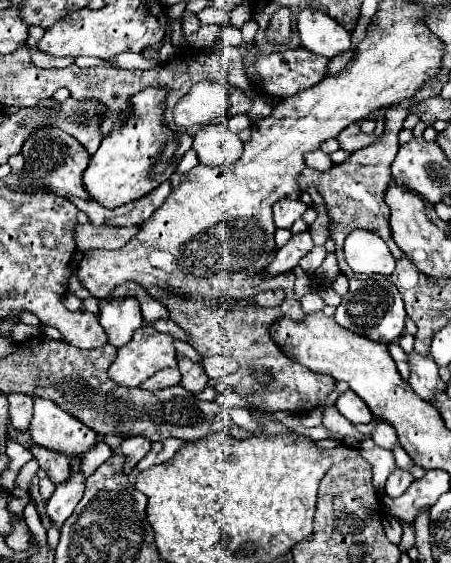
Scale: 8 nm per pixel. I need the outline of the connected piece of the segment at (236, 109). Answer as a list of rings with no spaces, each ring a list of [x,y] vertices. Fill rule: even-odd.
[[[230,87],[230,109],[228,109],[228,117],[236,115],[236,113],[248,113],[248,109],[252,107],[252,99],[248,99],[244,95],[244,91]]]

